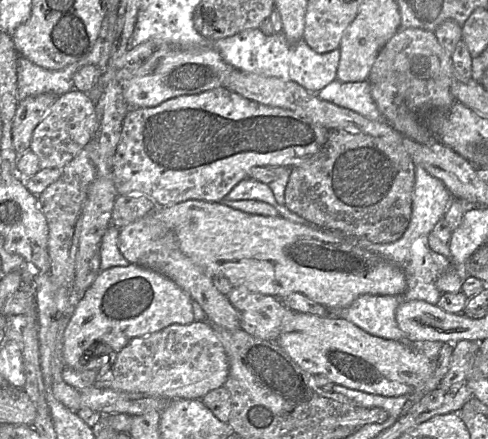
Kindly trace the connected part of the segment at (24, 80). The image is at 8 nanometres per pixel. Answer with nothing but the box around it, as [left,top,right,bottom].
[17,56,79,101]

